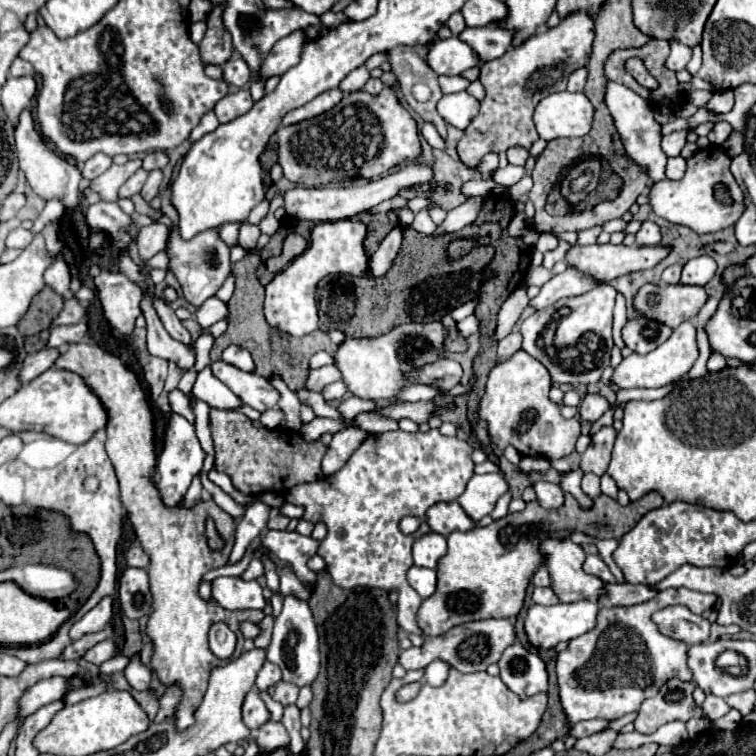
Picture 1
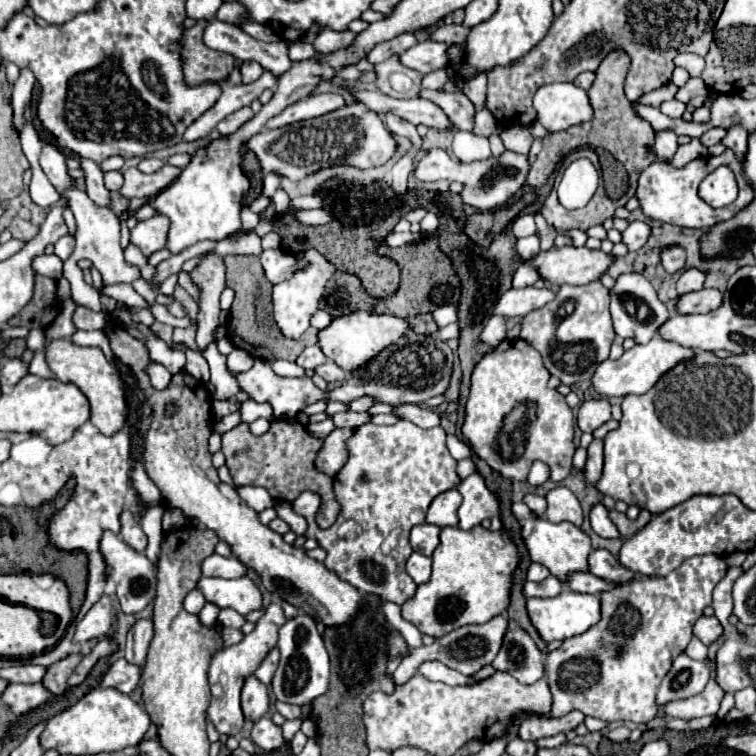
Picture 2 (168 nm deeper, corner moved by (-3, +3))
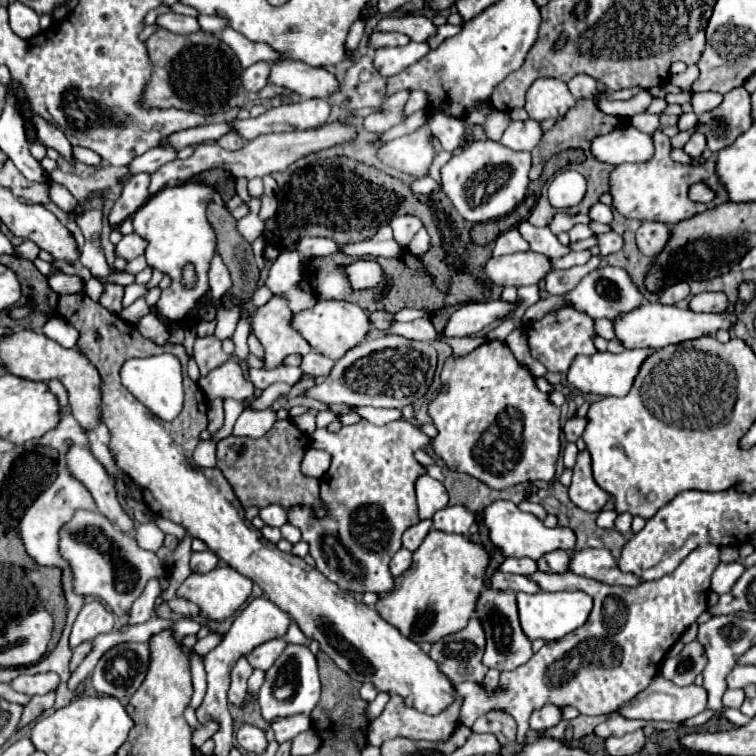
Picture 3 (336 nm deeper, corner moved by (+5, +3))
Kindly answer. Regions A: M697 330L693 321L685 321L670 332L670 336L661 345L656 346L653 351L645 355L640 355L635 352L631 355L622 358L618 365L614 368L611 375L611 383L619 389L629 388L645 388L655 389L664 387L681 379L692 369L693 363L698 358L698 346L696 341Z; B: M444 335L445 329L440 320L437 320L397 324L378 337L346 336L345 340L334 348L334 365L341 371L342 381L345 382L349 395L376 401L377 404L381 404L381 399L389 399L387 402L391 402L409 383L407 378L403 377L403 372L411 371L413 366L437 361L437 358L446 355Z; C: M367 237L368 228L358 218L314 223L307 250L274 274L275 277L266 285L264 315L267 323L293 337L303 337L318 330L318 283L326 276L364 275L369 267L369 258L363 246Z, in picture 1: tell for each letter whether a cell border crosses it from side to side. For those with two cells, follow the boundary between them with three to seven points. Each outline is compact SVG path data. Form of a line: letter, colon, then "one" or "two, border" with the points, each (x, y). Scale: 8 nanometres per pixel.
A: one
B: one
C: one

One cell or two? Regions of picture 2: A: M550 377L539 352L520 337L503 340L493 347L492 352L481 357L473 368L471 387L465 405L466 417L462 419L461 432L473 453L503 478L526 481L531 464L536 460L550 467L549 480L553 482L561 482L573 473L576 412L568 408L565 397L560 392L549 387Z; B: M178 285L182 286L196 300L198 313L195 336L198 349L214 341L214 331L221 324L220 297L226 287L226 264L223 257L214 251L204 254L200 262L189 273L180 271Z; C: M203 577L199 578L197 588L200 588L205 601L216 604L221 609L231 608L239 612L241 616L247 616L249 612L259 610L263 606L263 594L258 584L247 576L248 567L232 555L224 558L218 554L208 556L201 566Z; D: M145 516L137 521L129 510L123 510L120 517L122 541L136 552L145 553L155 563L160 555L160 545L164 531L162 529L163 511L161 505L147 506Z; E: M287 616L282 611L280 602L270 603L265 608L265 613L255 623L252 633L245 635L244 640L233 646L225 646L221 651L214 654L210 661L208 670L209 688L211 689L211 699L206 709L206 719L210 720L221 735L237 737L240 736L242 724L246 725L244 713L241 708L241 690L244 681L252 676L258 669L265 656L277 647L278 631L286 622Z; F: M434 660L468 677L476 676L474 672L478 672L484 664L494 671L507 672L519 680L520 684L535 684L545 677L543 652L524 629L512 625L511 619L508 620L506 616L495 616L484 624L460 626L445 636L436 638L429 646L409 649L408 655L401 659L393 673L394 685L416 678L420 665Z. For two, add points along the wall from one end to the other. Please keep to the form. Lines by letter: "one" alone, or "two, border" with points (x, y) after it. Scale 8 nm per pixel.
A: one
B: two, border (189, 273), (189, 279), (199, 292), (197, 302)
C: two, border (246, 576), (242, 575), (235, 578), (203, 577)
D: two, border (140, 522), (140, 528), (146, 537), (144, 552)
E: one
F: two, border (512, 625), (503, 635), (502, 643), (490, 666)

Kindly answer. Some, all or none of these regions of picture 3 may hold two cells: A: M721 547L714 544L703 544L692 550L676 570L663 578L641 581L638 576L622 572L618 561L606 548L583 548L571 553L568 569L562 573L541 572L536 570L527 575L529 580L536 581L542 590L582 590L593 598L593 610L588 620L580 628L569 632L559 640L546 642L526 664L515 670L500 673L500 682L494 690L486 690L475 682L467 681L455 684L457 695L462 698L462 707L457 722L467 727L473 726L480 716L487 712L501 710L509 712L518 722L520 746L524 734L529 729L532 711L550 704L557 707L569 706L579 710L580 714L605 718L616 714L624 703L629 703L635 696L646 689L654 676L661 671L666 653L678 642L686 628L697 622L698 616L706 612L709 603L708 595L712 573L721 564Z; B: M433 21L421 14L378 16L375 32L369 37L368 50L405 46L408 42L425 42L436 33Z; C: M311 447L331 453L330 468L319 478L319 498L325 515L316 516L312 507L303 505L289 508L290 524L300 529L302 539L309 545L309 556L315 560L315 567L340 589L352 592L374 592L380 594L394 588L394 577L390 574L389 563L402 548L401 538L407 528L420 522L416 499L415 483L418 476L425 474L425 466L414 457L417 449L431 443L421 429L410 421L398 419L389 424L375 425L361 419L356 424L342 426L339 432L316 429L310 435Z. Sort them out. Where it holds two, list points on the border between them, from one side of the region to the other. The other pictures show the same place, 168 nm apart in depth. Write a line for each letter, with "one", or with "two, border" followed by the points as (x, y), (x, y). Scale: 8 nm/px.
A: two, border (569, 570), (609, 584), (634, 586), (638, 585), (641, 581)
B: two, border (376, 31), (400, 31), (411, 40)
C: one

